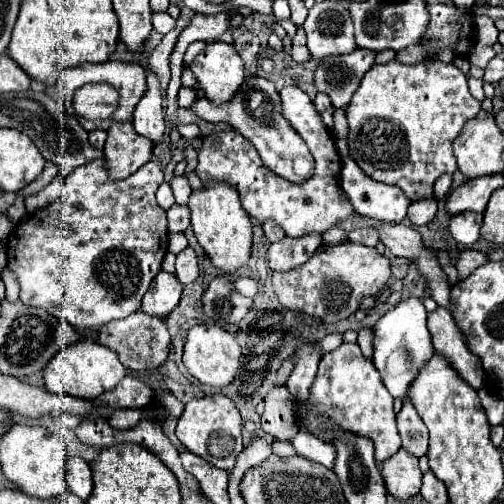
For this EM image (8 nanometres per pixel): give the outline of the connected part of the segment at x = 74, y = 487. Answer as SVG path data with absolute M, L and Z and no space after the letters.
M68 457L64 463L68 489L82 501L86 501L88 495L92 493L92 471L88 471L88 465L90 463L86 463L80 457Z

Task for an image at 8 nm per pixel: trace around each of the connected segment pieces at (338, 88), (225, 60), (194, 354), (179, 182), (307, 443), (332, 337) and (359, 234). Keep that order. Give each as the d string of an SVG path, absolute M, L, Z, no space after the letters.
M356 49L350 55L322 59L316 69L316 89L332 99L334 107L346 107L364 73L376 63L376 51Z
M222 41L208 43L206 49L196 55L190 69L206 97L214 103L230 101L246 77L244 63L234 45Z
M196 323L188 329L188 337L184 343L184 365L190 371L190 375L196 377L198 381L202 381L204 385L226 387L238 371L240 355L242 353L240 353L240 345L238 345L236 337L218 325Z
M174 177L174 179L170 181L170 187L172 187L172 191L174 191L176 201L178 201L180 205L186 205L186 201L188 201L188 197L190 197L190 193L192 193L192 187L190 187L188 179L186 179L186 177Z
M300 431L292 439L292 445L296 449L296 455L306 457L306 459L310 459L314 463L320 463L324 467L332 467L332 463L334 463L334 457L336 457L334 447L330 443L322 441L322 439L316 439L312 433Z
M330 333L330 335L320 339L320 347L322 347L324 353L330 353L332 349L336 349L340 345L342 345L342 335L340 333Z
M362 227L362 229L354 229L348 233L348 241L360 243L360 245L368 245L368 247L376 247L378 239L378 229L376 227Z

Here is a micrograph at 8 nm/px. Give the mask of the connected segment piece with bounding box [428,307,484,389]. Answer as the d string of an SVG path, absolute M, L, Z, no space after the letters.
M444 307L428 313L428 331L432 335L432 345L438 353L448 357L454 369L466 379L472 387L480 389L484 385L484 369L476 355L470 355L470 349L464 341L464 333L454 323L452 313Z

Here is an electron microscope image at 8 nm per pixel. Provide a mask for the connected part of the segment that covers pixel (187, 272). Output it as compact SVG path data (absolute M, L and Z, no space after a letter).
M186 247L184 251L176 255L176 277L184 285L192 283L198 277L198 259L196 259L194 249Z

